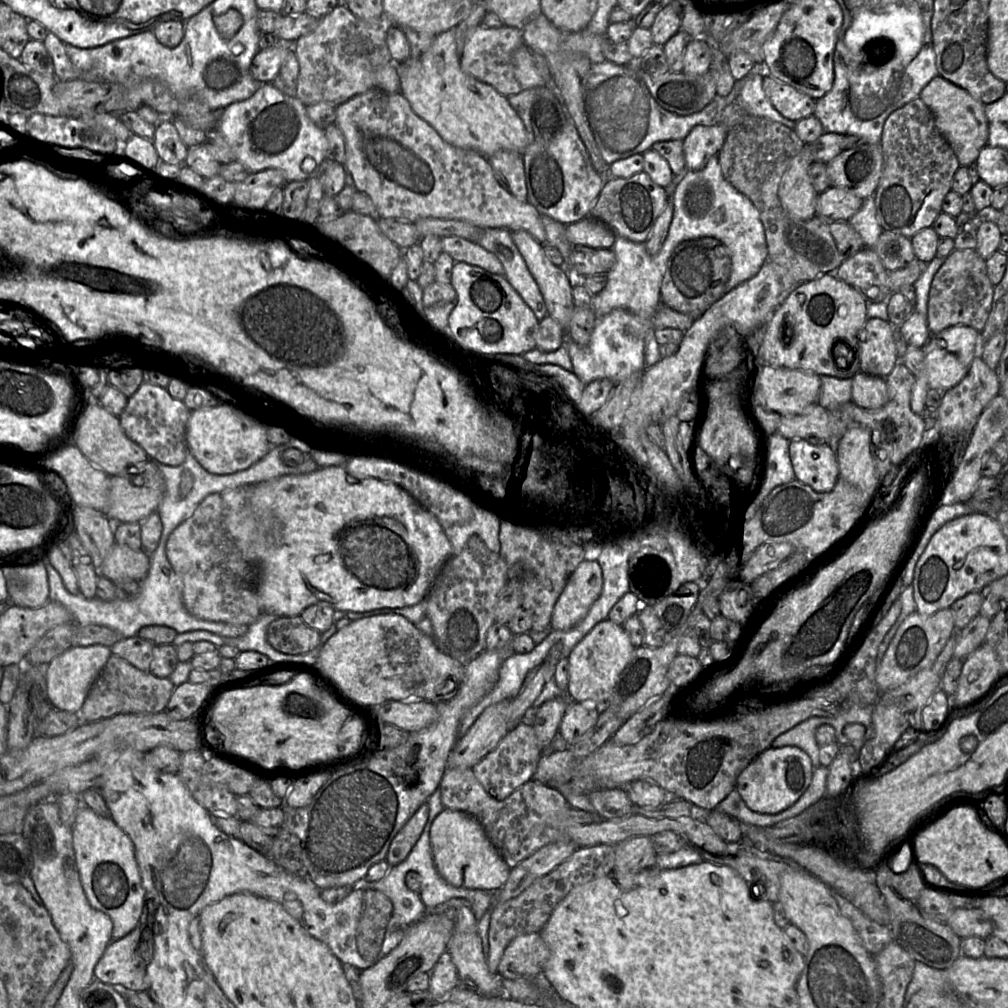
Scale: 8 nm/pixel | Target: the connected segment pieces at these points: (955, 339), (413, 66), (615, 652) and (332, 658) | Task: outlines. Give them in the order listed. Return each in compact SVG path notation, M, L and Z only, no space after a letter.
M952 326L939 333L930 335L926 344L922 347L924 364L922 375L915 378L911 394L912 411L921 416L925 406L925 399L929 390L937 390L941 393L956 386L968 373L973 359L978 332L968 326Z
M451 28L448 31L436 35L433 39L431 46L424 53L422 53L417 60L412 61L412 59L409 58L405 62L396 63L398 65L398 75L400 80L400 94L402 94L408 100L411 105L411 108L419 117L429 123L439 133L439 135L444 139L444 141L454 147L477 152L486 158L500 150L509 150L521 154L533 142L533 133L527 132L522 119L510 105L507 97L500 94L491 85L483 83L462 71L459 57L456 52L455 32L455 28Z
M611 620L596 624L572 649L568 656L566 696L573 702L592 702L602 708L609 700L617 681L630 661L635 647L622 625Z
M377 615L352 620L326 641L316 664L312 666L342 697L363 707L388 700L425 700L433 704L449 700L459 690L465 675L464 664L441 650L433 636L425 635L415 624L400 615Z

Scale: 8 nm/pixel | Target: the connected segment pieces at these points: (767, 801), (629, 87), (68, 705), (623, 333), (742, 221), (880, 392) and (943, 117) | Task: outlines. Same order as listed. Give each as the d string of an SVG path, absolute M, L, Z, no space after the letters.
M796 746L769 747L739 774L735 789L746 805L761 814L777 814L793 805L808 788L814 766L809 755Z
M609 61L591 64L586 77L581 81L585 112L588 125L591 129L601 157L607 165L625 159L633 154L643 154L652 145L659 141L684 140L689 132L697 125L709 126L720 123L722 110L739 95L746 79L735 80L732 91L725 97L716 97L701 111L691 115L678 115L662 108L652 97L643 78L638 72L629 66L616 65Z
M96 644L72 646L55 657L47 667L46 687L49 702L62 711L79 713L83 703L99 674L111 656L111 648Z
M660 305L651 320L644 320L627 311L615 309L609 314L596 319L596 323L587 346L579 346L565 339L565 343L553 352L543 352L537 348L522 356L534 364L554 364L573 372L585 385L597 379L610 379L620 382L633 373L642 373L646 368L644 348L645 337L651 328L655 331L674 328L685 332L699 316L677 312L665 305Z
M718 154L711 156L703 169L685 171L671 195L671 203L673 204L673 217L665 241L656 255L647 258L647 264L653 264L653 267L655 267L664 260L667 266L672 251L681 242L707 236L714 237L728 249L731 257L731 273L725 285L725 293L728 293L755 276L768 260L765 231L760 214L752 201L724 178L719 165Z
M858 372L852 378L852 401L864 409L882 408L888 401L886 379Z
M941 76L934 77L919 95L931 110L935 126L954 151L959 165L968 167L974 163L982 148L987 146L988 122L985 105L971 97L964 89L952 84Z

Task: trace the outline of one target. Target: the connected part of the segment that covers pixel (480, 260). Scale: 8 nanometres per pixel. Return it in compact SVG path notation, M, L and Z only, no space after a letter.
M444 237L441 239L442 251L455 262L464 262L480 267L490 273L504 275L504 269L497 257L473 243L460 237Z

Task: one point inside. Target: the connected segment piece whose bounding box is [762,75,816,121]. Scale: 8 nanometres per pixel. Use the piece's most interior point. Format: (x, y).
(792, 104)

